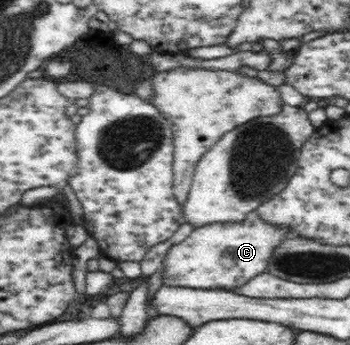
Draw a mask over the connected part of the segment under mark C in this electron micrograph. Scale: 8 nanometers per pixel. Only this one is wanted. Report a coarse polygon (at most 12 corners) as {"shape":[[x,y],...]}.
{"shape":[[256,211],[168,250],[162,284],[234,290],[290,232]]}

